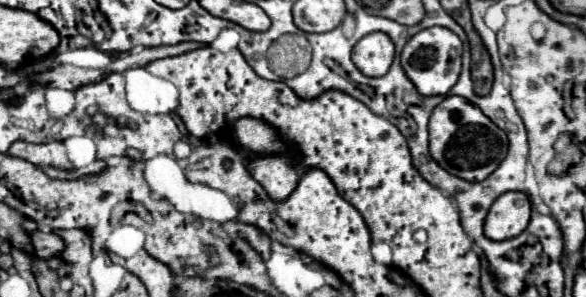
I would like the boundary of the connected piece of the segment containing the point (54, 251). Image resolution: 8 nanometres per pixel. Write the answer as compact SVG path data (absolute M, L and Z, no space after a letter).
M31 231L33 237L33 247L35 253L43 259L51 259L51 257L59 257L65 249L65 243L59 235L55 233L41 233L41 231Z

